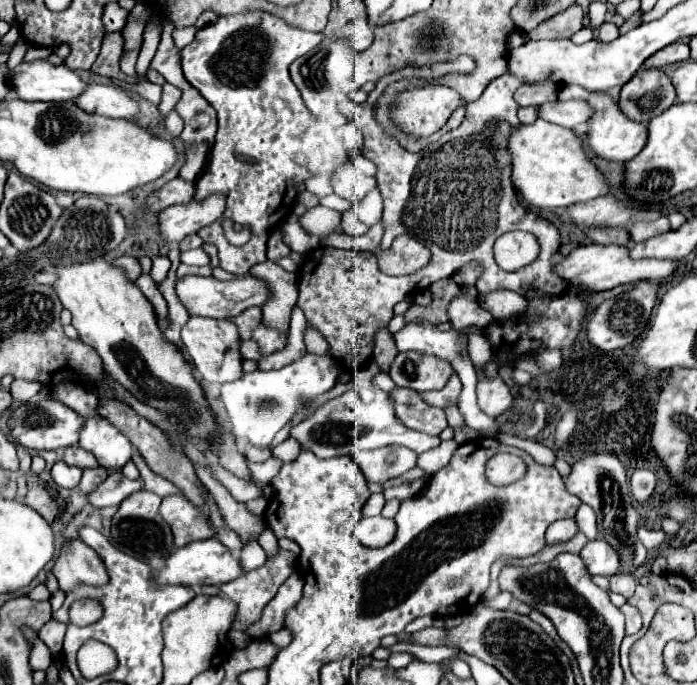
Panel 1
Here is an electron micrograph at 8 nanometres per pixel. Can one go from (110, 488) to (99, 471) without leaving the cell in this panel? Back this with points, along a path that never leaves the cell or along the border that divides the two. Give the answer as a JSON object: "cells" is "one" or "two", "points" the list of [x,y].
{"cells":"two","points":[[86,496],[91,491],[94,491],[103,481],[105,481],[105,479],[107,479],[109,471]]}

